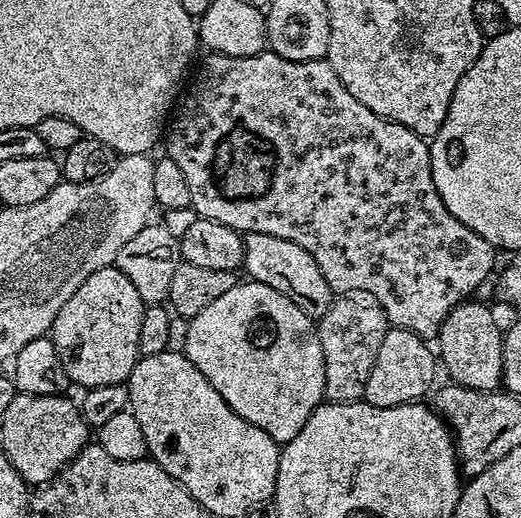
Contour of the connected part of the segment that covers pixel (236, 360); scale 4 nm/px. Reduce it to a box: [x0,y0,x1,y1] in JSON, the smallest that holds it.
[184,280,326,443]

